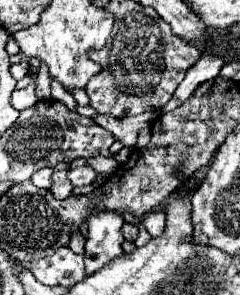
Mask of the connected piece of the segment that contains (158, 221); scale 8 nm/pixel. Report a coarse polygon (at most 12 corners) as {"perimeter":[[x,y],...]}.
{"perimeter":[[154,210],[144,217],[142,225],[151,237],[164,232],[166,216]]}

